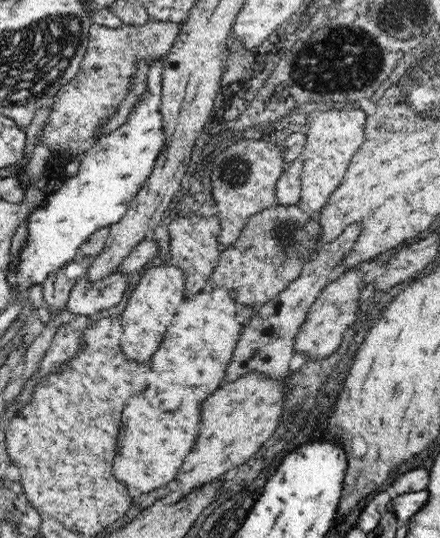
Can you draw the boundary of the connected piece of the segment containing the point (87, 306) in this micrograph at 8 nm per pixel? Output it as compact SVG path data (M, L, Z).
M116 272L100 281L90 281L86 275L78 278L70 289L66 309L82 318L98 314L102 309L118 305L128 293L128 276Z

